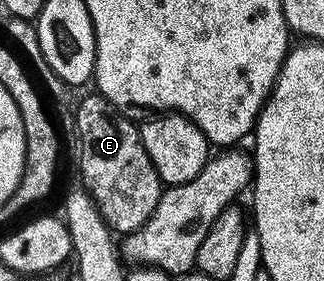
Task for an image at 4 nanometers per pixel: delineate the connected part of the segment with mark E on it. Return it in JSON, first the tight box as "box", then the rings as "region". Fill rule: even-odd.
{"box":[74,93,164,237],"region":[[[97,93],[84,96],[74,111],[74,127],[78,130],[78,171],[82,174],[81,186],[90,194],[111,231],[122,237],[140,229],[144,221],[152,217],[164,190],[163,181],[156,173],[156,165],[152,165],[148,149],[144,149],[139,124],[134,124],[130,119],[133,118],[129,114],[119,111],[103,95]]]}

